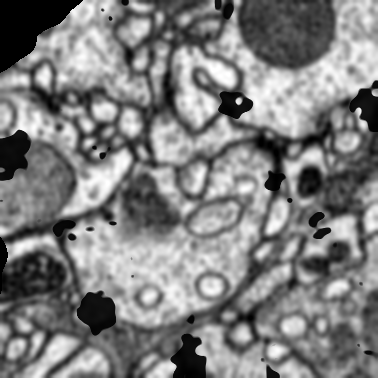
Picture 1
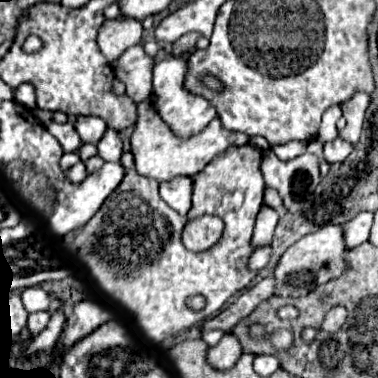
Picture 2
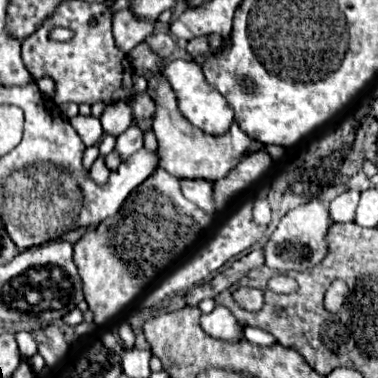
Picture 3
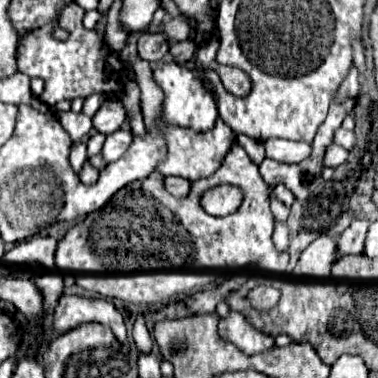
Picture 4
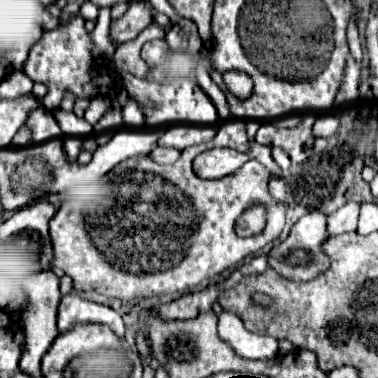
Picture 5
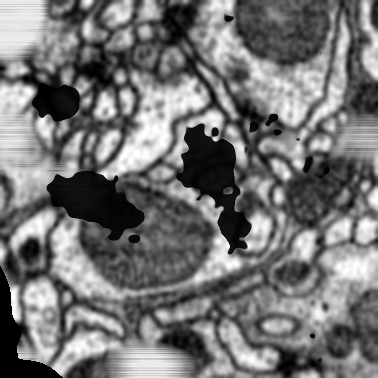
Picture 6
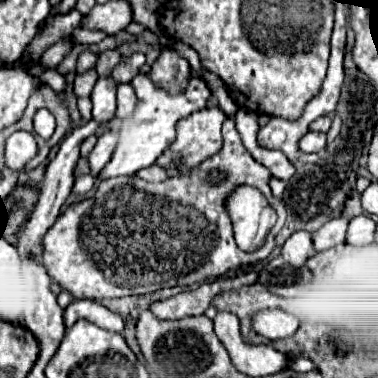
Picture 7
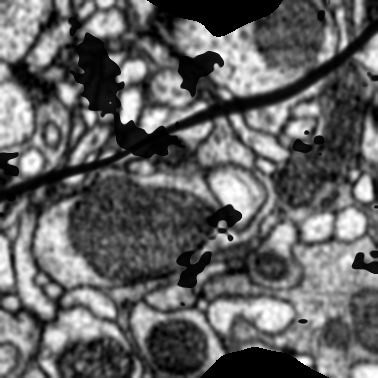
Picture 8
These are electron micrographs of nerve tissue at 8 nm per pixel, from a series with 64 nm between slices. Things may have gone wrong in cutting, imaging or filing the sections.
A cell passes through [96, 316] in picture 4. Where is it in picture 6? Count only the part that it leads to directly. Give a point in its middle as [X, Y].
[78, 314]

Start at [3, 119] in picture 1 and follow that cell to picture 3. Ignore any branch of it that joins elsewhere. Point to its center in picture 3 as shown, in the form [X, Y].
[7, 128]

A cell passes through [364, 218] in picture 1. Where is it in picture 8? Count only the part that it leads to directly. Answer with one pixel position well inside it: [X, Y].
[316, 230]

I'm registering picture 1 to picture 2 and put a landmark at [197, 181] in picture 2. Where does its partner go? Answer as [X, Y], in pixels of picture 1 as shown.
[208, 169]

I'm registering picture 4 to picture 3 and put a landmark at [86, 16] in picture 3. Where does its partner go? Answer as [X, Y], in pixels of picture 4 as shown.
[80, 18]

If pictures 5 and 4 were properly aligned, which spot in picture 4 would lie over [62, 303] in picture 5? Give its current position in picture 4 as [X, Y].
[64, 298]

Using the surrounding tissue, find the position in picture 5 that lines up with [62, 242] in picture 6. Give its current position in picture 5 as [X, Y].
[60, 229]

